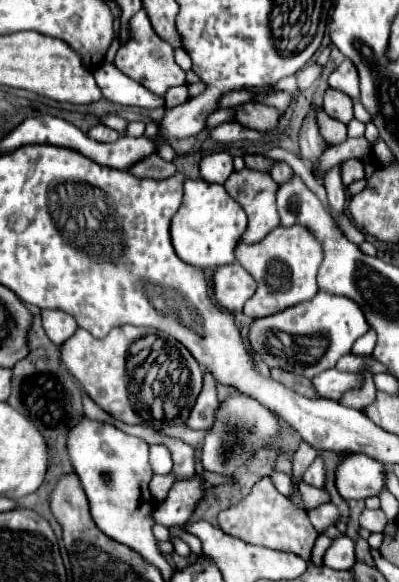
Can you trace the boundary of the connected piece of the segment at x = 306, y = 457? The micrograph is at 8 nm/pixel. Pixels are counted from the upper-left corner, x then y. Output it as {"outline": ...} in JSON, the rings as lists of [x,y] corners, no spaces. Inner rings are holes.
{"outline":[[[302,441],[300,443],[300,447],[298,447],[298,451],[294,453],[294,457],[292,457],[292,465],[294,465],[294,475],[302,475],[304,471],[306,471],[306,467],[316,459],[316,449],[312,447],[312,445],[308,445],[306,441]]]}

